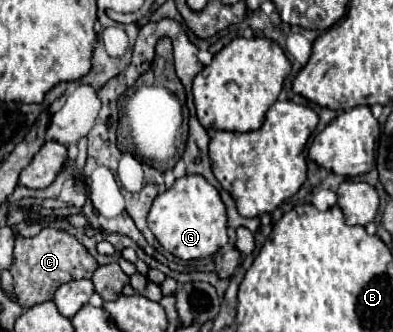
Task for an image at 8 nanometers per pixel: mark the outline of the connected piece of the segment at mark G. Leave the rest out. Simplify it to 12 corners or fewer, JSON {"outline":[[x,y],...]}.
{"outline":[[197,174],[153,200],[149,228],[181,260],[227,244],[219,192]]}

